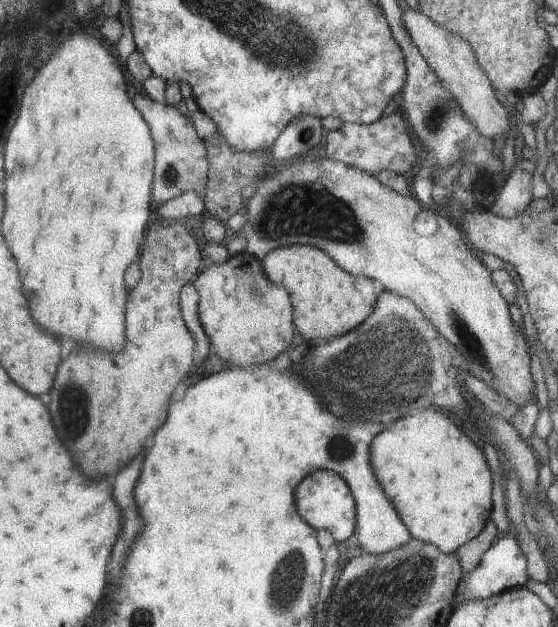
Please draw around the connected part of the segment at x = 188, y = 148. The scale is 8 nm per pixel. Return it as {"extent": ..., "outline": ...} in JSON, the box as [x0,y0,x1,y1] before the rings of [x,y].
{"extent":[131,94,210,205],"outline":[[[135,94],[131,103],[148,125],[154,143],[154,176],[151,199],[157,205],[164,204],[187,192],[195,192],[201,199],[206,196],[206,183],[210,168],[207,148],[197,136],[190,114],[182,108],[157,103],[149,96]]]}

